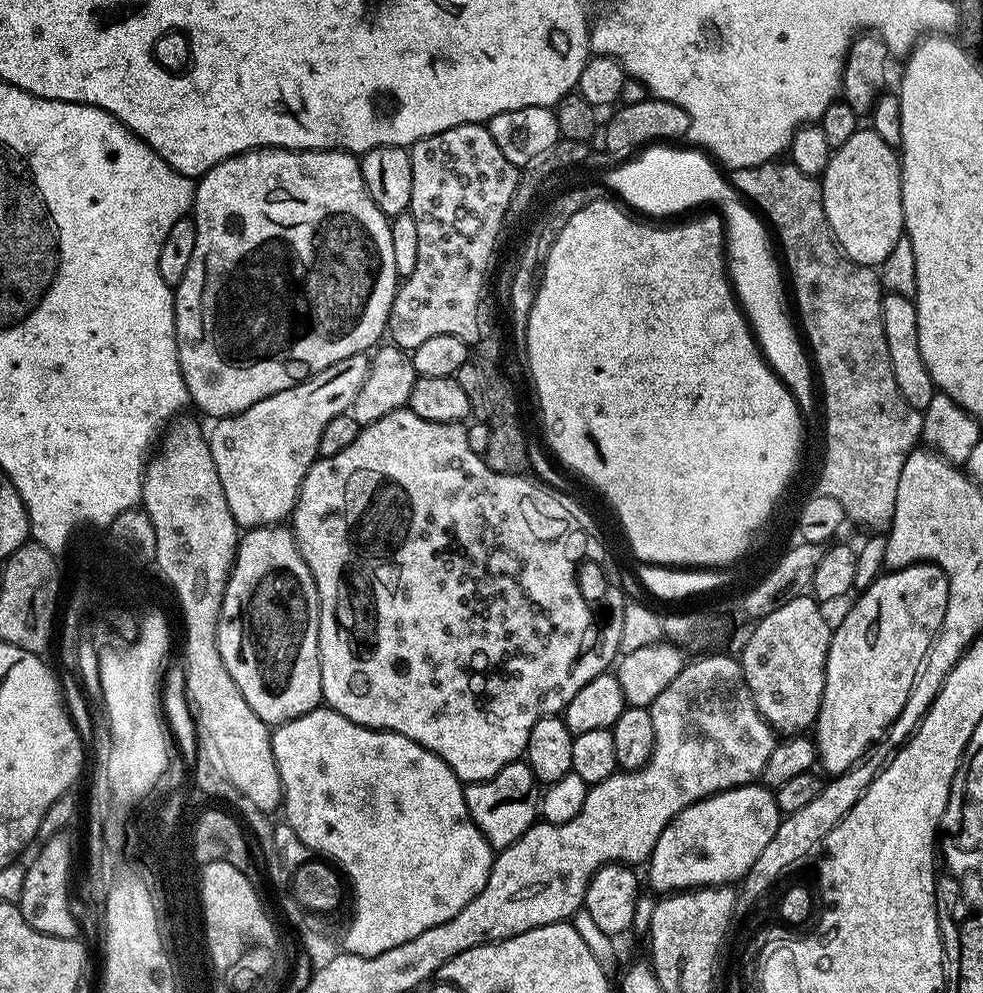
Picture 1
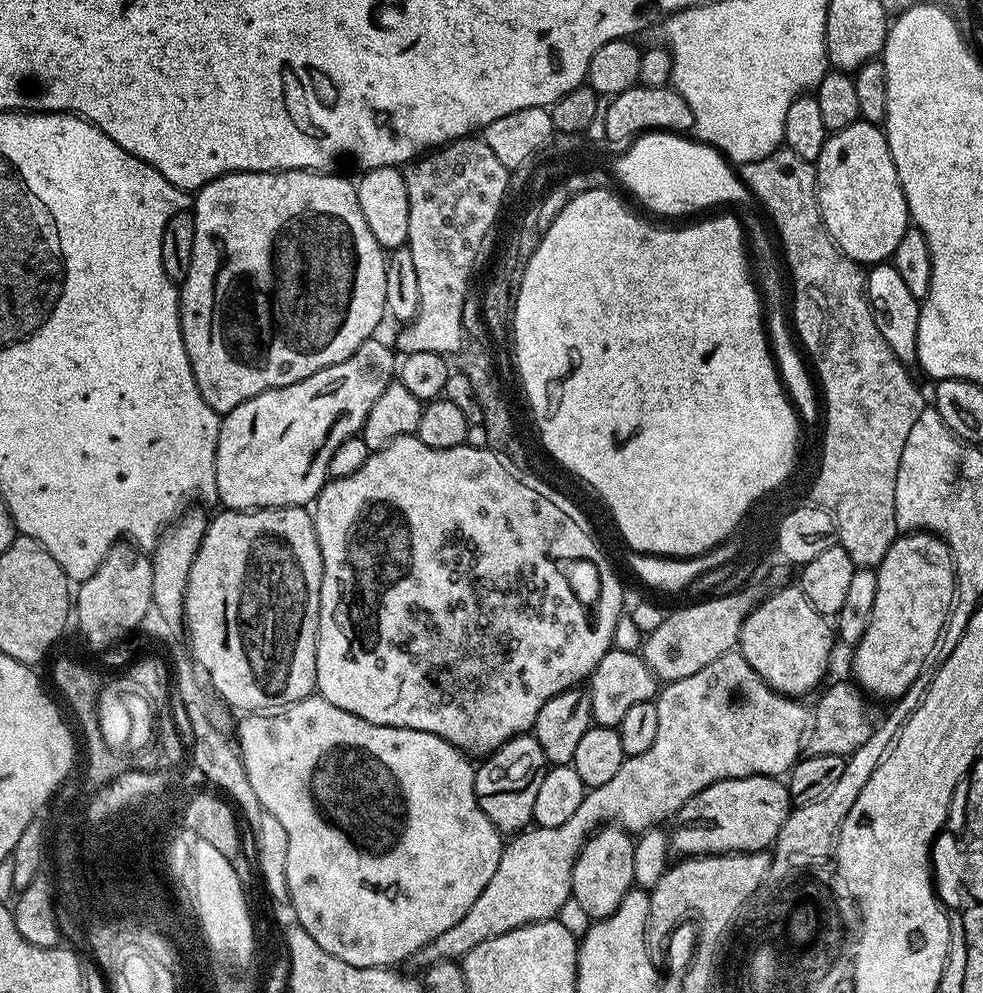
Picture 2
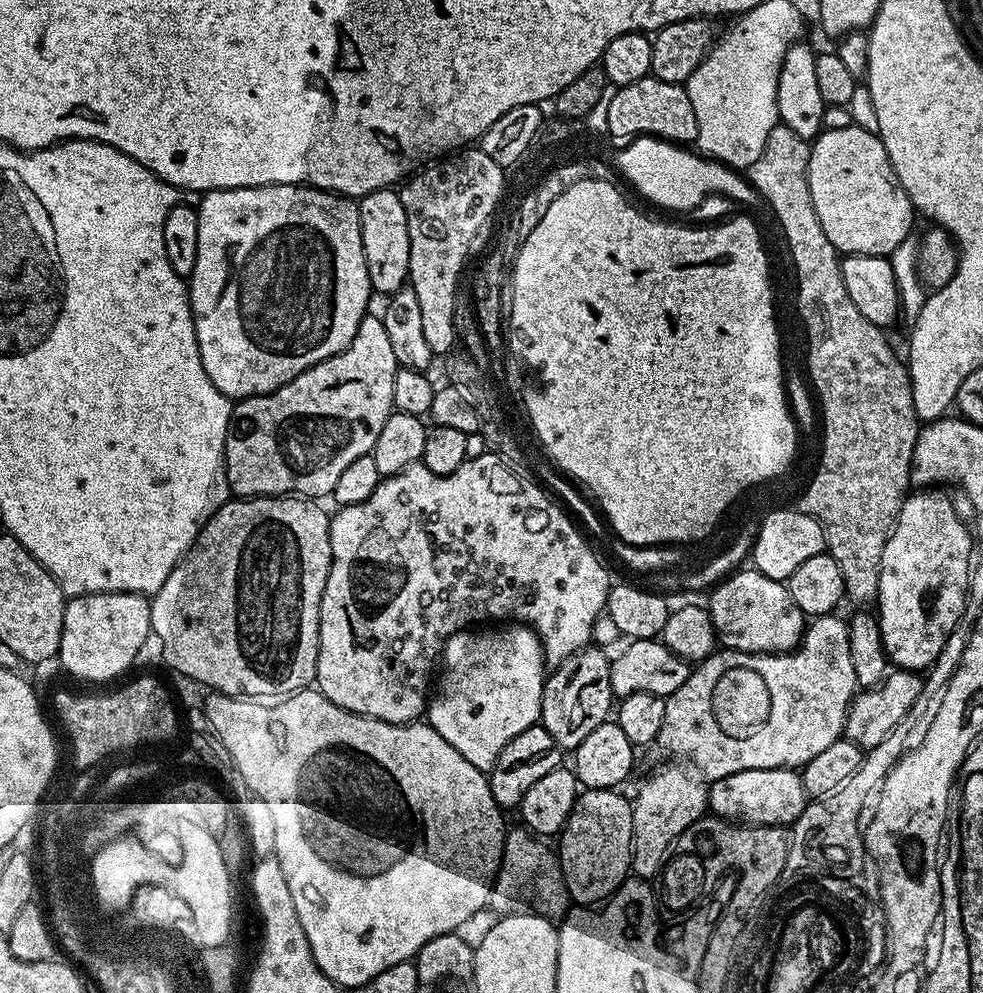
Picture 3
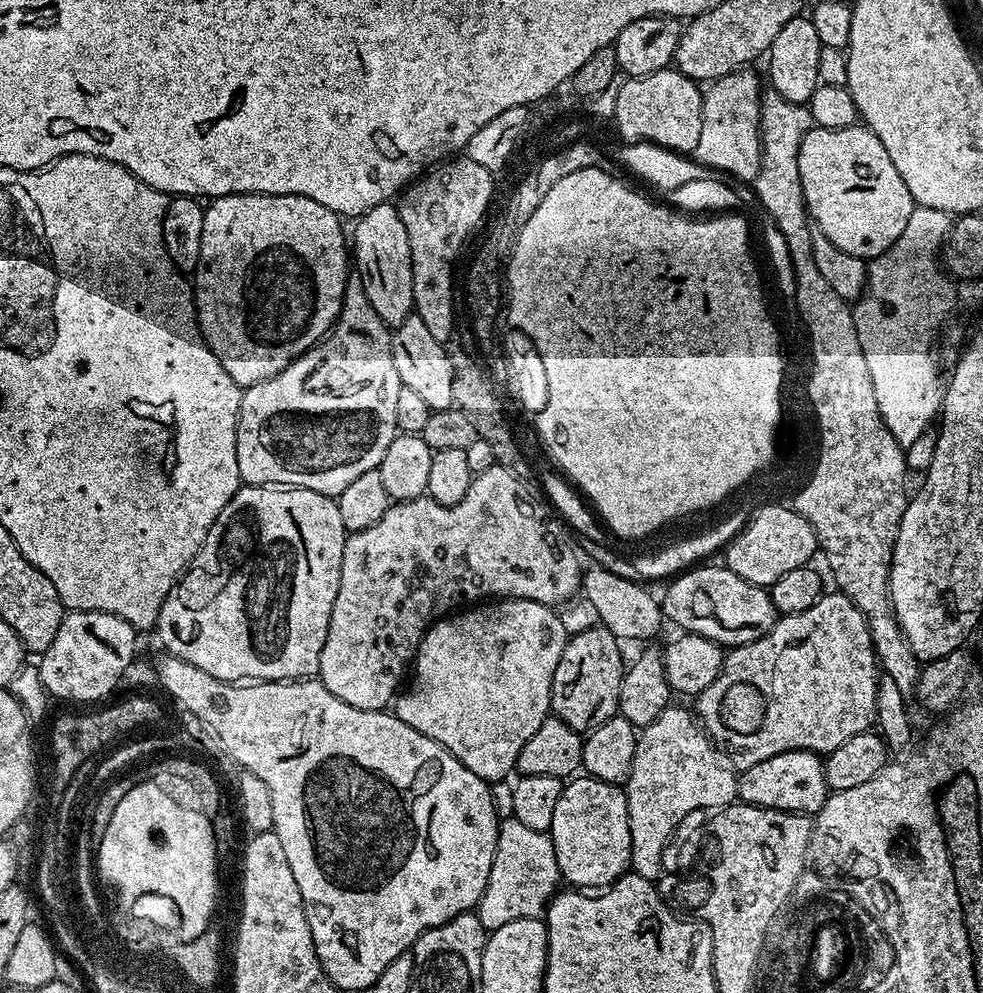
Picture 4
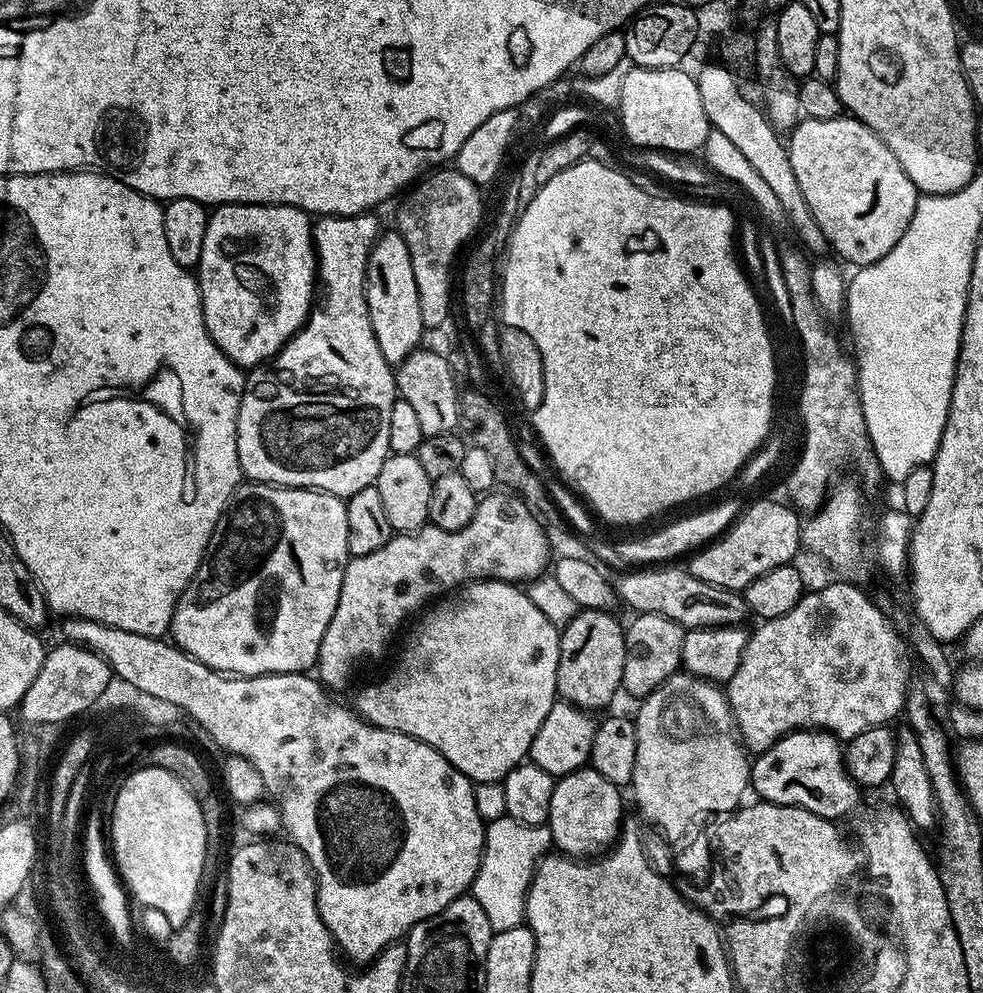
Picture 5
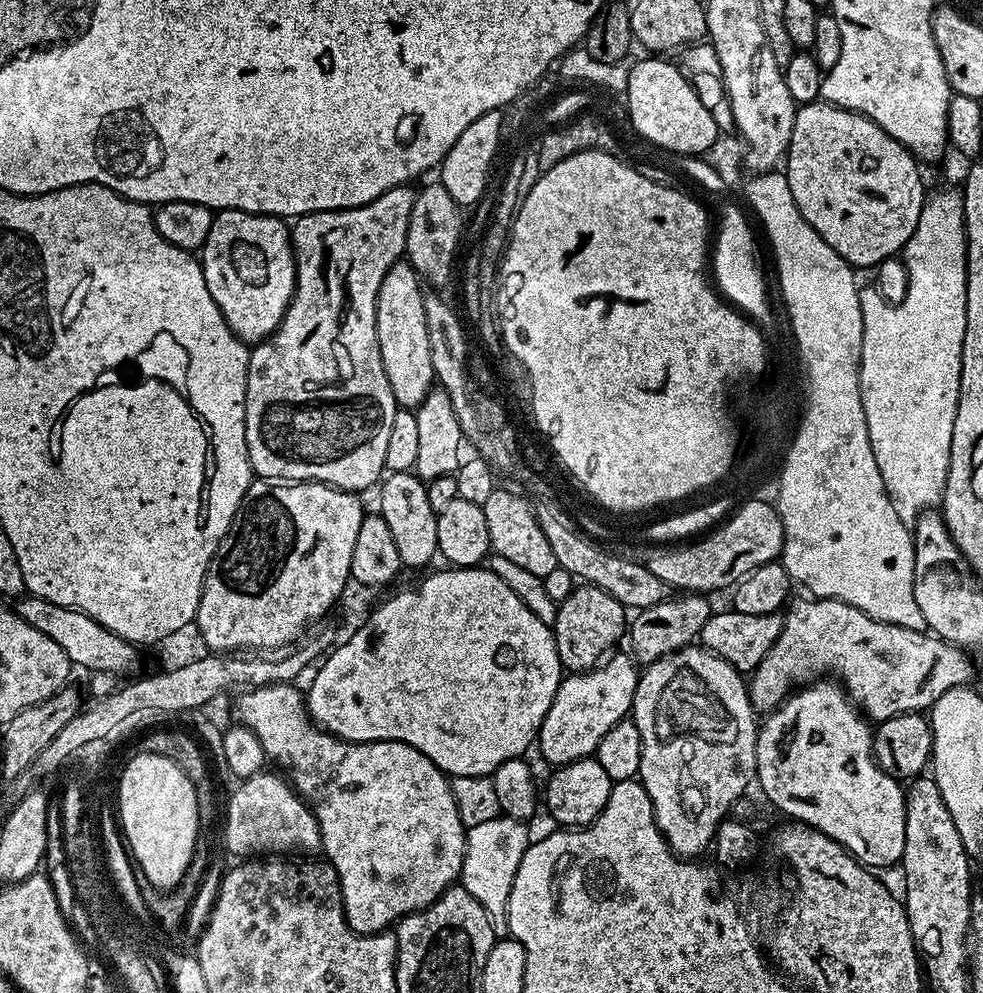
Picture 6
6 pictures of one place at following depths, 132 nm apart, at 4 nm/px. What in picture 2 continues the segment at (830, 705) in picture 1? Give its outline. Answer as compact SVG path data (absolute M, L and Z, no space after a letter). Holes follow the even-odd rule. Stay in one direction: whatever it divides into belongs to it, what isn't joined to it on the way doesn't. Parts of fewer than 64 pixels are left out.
M909 532L907 534L897 535L895 542L890 546L890 550L886 550L886 558L882 558L880 567L875 569L875 571L877 574L878 588L874 599L874 608L870 613L869 625L866 626L865 633L862 634L861 640L854 645L853 652L856 653L852 656L851 679L859 684L861 689L869 697L875 698L877 701L888 700L887 702L895 702L900 699L902 694L906 694L909 686L921 676L925 671L924 663L931 658L932 652L934 656L934 653L937 651L940 643L940 635L944 632L948 622L948 614L952 610L952 602L956 598L956 567L952 561L952 551L949 550L945 540L941 540L939 536L932 535L931 532Z

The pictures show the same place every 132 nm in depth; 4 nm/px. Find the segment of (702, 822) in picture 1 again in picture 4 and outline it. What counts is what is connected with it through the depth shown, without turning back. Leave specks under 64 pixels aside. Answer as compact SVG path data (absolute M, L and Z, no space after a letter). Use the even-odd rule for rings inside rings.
M787 752L743 769L738 776L738 796L745 804L779 812L815 814L830 794L823 759L814 752Z

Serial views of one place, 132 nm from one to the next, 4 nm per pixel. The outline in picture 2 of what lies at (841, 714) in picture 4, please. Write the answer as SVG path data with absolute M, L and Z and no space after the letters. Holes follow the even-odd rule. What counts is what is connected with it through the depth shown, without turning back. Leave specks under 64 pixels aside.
M736 650L722 654L722 658L714 658L714 662L710 662L710 666L702 666L702 670L698 670L698 674L690 674L690 678L678 678L677 680L665 683L663 687L659 689L654 702L658 706L658 735L654 737L654 742L650 745L650 750L646 750L646 754L638 754L637 756L625 758L622 762L622 766L618 766L618 774L614 774L614 778L610 778L610 782L606 782L597 788L587 789L582 798L582 806L578 806L577 812L574 813L567 822L562 822L562 826L550 826L549 828L532 826L525 831L515 833L515 835L505 843L504 849L502 850L502 858L498 862L498 870L494 870L494 878L490 878L490 882L486 882L486 890L482 890L482 894L478 894L478 902L474 902L474 906L470 906L470 910L466 910L462 922L454 922L454 926L450 926L450 930L445 930L443 934L438 934L438 938L434 938L434 942L422 946L422 950L417 952L414 957L415 963L418 962L424 964L423 966L431 966L440 964L444 960L460 962L463 961L464 956L470 950L474 950L474 946L478 946L478 942L490 942L490 938L498 938L498 934L506 934L510 930L521 928L527 924L557 919L562 910L562 906L567 900L572 899L572 871L574 870L574 862L578 858L578 854L582 850L584 843L591 838L597 828L601 826L615 826L624 829L624 831L629 834L647 832L650 828L663 825L665 823L663 820L671 821L685 802L690 798L694 798L694 794L706 790L706 786L710 786L714 782L733 780L734 778L746 778L747 776L783 777L792 768L792 765L800 759L802 755L802 745L805 743L806 733L810 723L809 705L807 708L804 702L801 702L799 699L784 696L781 692L776 692L772 689L772 687L756 673L754 666L750 666L750 662L746 662L746 658L741 656L739 651Z

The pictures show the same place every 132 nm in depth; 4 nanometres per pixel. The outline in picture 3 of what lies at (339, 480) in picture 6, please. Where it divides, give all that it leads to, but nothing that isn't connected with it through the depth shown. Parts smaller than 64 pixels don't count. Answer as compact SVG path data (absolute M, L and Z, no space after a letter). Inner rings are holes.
M365 315L349 348L306 369L278 390L241 399L233 407L224 465L229 489L237 497L295 494L301 498L328 498L346 466L354 458L371 453L378 434L382 434L382 426L386 426L386 418L394 411L394 378L398 367L383 319L372 315Z

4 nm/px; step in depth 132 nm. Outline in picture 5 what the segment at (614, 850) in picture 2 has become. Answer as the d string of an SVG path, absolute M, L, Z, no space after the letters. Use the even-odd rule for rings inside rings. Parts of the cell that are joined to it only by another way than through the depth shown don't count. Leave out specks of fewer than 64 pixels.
M591 766L579 768L559 777L554 786L554 794L550 794L550 814L547 827L552 831L552 843L563 855L573 858L596 858L608 851L620 839L622 825L625 823L624 800L620 797L621 785L610 782L610 778L602 778L598 770Z

